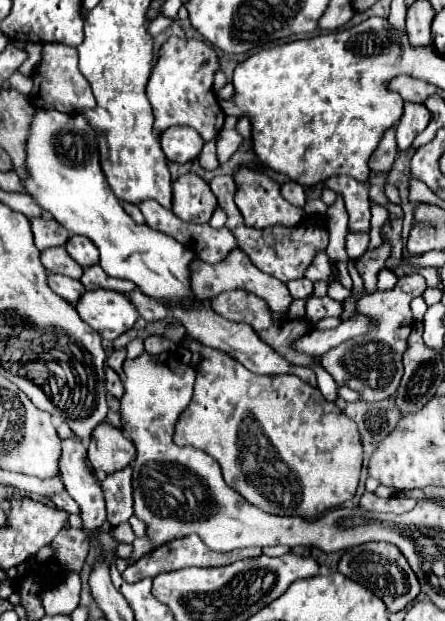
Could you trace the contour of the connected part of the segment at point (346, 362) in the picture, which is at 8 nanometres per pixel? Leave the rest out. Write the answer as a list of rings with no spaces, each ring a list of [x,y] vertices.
[[[421,274],[399,276],[395,288],[365,294],[357,302],[357,312],[363,312],[375,318],[377,328],[363,338],[343,342],[337,348],[321,356],[325,370],[335,378],[339,386],[349,386],[351,390],[359,392],[361,400],[365,402],[385,400],[397,392],[399,382],[401,382],[401,358],[407,350],[407,338],[413,330],[413,312],[409,304],[413,298],[421,296],[425,288],[427,284]]]

